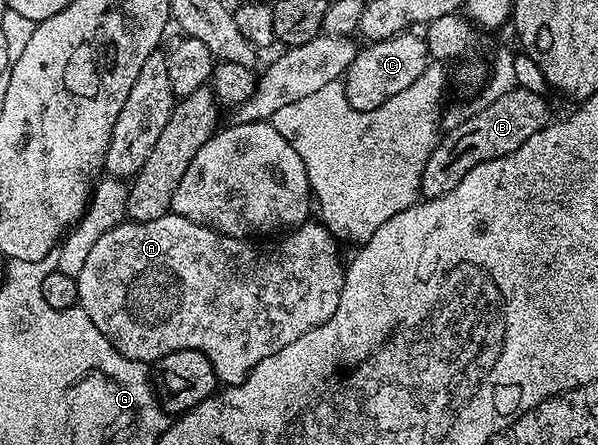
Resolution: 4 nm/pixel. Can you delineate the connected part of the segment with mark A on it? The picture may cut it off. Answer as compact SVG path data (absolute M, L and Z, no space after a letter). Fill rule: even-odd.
M173 212L147 222L123 220L116 228L104 232L104 236L100 236L100 240L96 240L92 252L88 252L88 260L84 260L84 268L80 268L80 272L76 276L78 279L78 305L84 312L88 312L88 320L92 320L92 324L96 324L96 328L100 328L103 338L108 339L124 356L137 362L153 364L172 352L181 350L204 352L204 356L208 356L208 360L216 372L219 383L223 387L235 386L250 375L252 368L256 368L256 364L260 364L260 360L272 356L272 352L280 352L280 348L300 340L300 336L304 336L304 332L327 322L332 316L332 312L336 312L336 308L340 304L346 271L344 258L342 262L341 256L338 255L337 244L339 245L339 243L336 241L335 235L330 233L329 228L321 221L307 220L302 225L283 233L279 238L282 239L272 243L271 246L253 246L255 244L253 241L221 234L208 226L201 226L192 220L184 220L184 216Z

